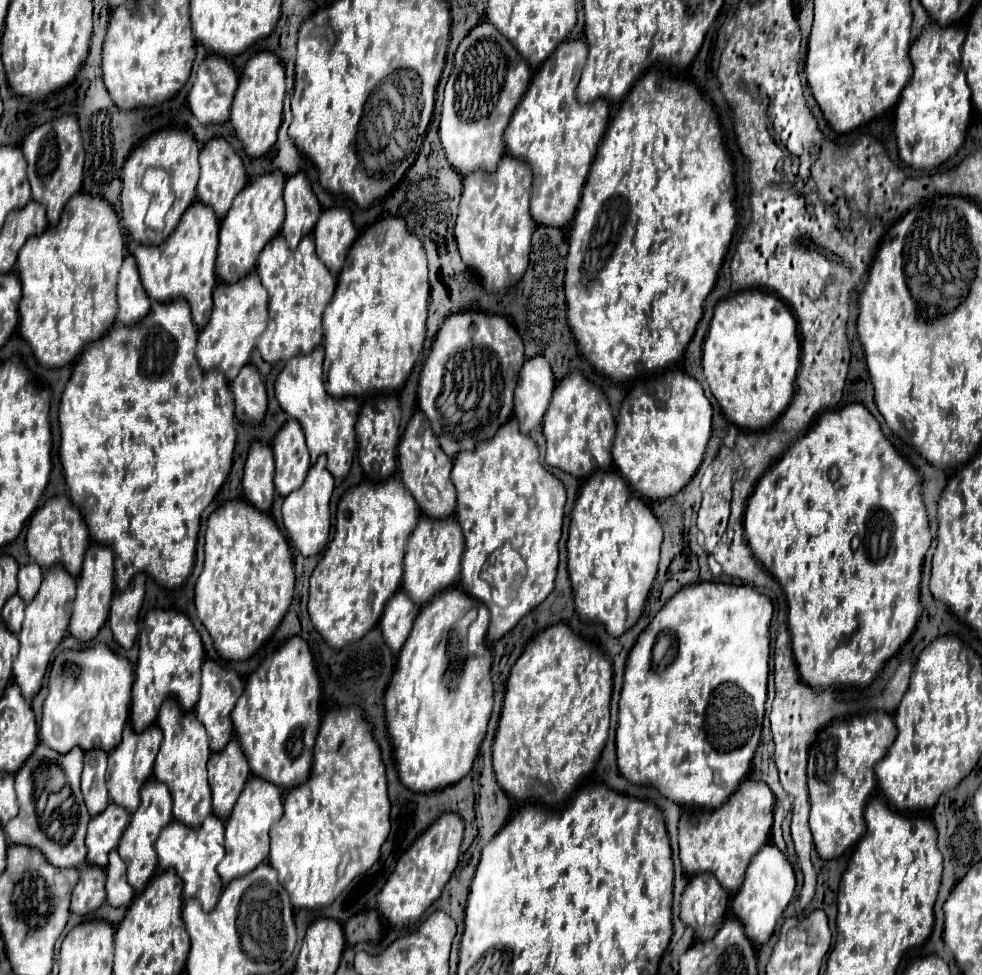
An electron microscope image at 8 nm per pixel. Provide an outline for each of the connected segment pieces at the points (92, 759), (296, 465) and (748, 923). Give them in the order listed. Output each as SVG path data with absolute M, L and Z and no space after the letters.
M93 748L85 752L83 758L83 776L81 776L81 792L91 816L103 812L109 804L109 794L105 786L105 770L107 770L107 752Z
M287 420L285 426L273 438L275 452L275 490L281 496L299 488L311 466L309 450L305 444L305 432L297 420Z
M767 842L749 862L745 882L739 888L739 892L733 896L733 914L743 920L747 936L757 944L765 944L771 936L771 932L777 926L779 916L783 914L785 906L793 900L795 890L795 874L783 852L773 844Z

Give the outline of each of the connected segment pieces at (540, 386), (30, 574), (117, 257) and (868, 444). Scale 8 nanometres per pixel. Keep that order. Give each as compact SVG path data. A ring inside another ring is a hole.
M543 354L525 360L515 386L515 418L523 434L531 434L543 422L553 388L555 376Z
M29 562L29 564L25 564L25 566L19 568L17 580L19 580L19 590L17 590L19 596L23 596L23 600L29 602L29 600L33 600L35 592L41 586L43 568L39 568L39 564L35 564L35 562Z
M87 192L71 196L57 226L27 238L15 268L23 286L19 332L43 366L61 368L73 362L87 342L111 328L117 316L117 274L123 258L125 236L113 206Z
M851 402L843 406L841 410L825 412L817 418L817 424L813 424L803 438L799 438L775 464L775 468L769 468L757 482L743 516L745 526L745 538L755 554L755 558L779 580L779 584L785 590L789 612L787 612L787 624L791 632L793 642L793 654L797 660L799 676L805 684L811 684L815 688L829 688L833 684L855 684L855 686L867 686L875 674L883 668L883 664L901 648L901 644L911 636L915 630L915 624L921 616L921 604L919 604L919 582L921 582L921 566L925 552L929 548L931 536L929 536L929 520L927 512L921 500L921 478L915 466L905 462L899 452L893 448L893 444L883 436L879 422L875 416L861 404ZM837 468L837 478L831 480L831 470ZM853 536L859 536L861 544L857 550L851 548Z

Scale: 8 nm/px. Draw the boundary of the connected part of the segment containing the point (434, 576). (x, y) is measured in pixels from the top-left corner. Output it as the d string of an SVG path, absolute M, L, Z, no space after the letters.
M421 516L415 530L407 540L407 552L403 562L403 590L415 600L415 604L427 604L437 592L449 588L459 580L461 574L461 554L465 542L463 532L455 518L429 518Z

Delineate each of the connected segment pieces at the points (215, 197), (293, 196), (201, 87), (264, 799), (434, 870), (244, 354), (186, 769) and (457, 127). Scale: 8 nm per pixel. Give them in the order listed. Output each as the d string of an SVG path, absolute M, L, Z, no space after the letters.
M211 138L199 154L199 164L201 164L201 178L197 184L197 198L203 204L211 206L215 210L217 218L223 218L227 214L227 208L231 208L231 200L247 184L243 162L241 162L239 154L235 152L235 148L225 138Z
M305 172L287 176L285 182L285 222L281 234L285 236L291 250L297 248L299 240L311 232L319 218L321 206L311 190Z
M207 56L197 68L187 102L201 124L225 122L237 88L235 68L221 56Z
M251 776L239 794L235 808L225 818L225 856L217 866L217 872L227 884L235 876L245 876L255 864L269 856L269 828L283 816L283 790L259 776Z
M441 812L441 816L399 856L393 874L377 896L377 908L389 924L401 928L419 922L423 912L441 896L441 890L445 888L459 862L463 830L465 824L459 814Z
M251 272L233 284L219 282L213 296L213 314L207 326L199 330L199 340L195 348L201 368L207 370L219 368L231 382L239 374L239 370L249 362L249 354L259 334L263 332L265 322L267 322L267 290L261 286L257 272Z
M167 698L159 710L157 724L163 732L163 744L155 760L153 776L169 786L173 796L173 818L183 824L199 824L211 812L211 790L207 782L207 756L211 754L203 724L195 720L193 712L181 710L175 698Z
M477 24L459 44L455 52L455 66L445 86L445 100L439 122L439 138L445 148L449 164L459 174L469 174L477 168L495 172L497 162L505 154L503 132L509 124L511 112L523 98L531 70L527 60L519 56L515 46L491 24Z

